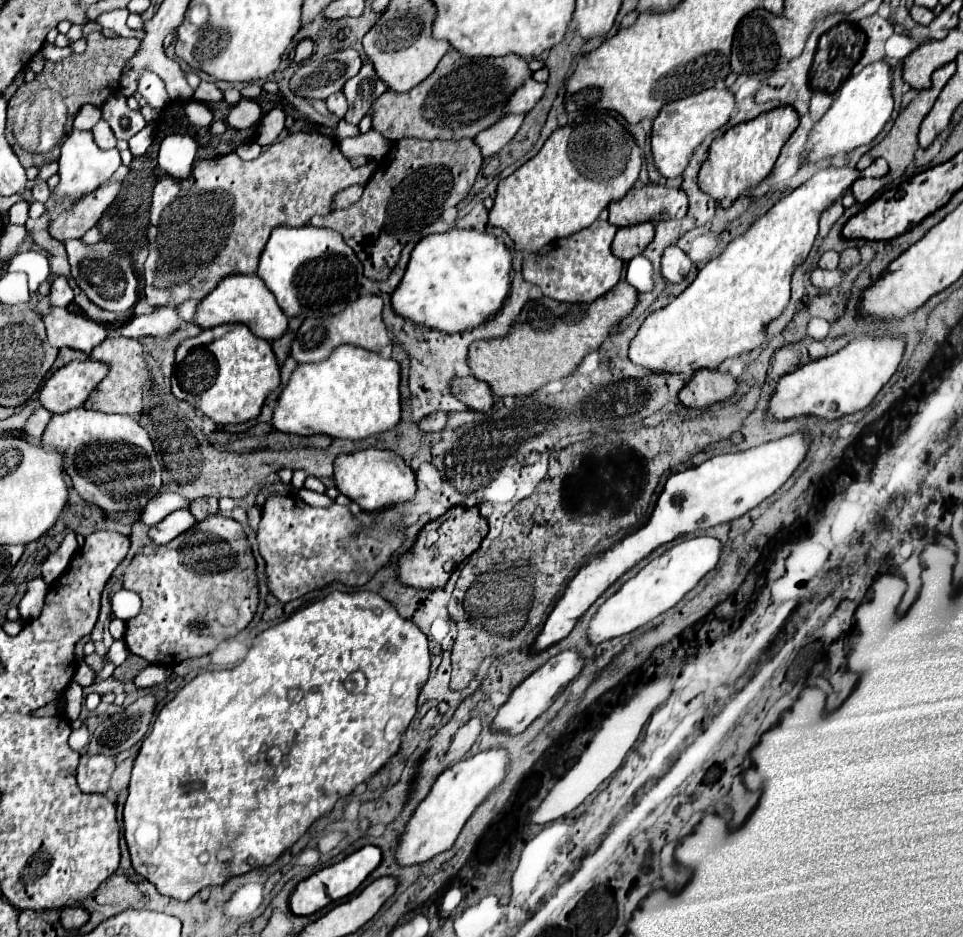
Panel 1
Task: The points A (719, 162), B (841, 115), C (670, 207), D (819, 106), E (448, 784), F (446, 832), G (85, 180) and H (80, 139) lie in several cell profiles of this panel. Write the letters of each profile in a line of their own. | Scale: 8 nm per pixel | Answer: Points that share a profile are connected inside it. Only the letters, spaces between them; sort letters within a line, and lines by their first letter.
A
B
C
D
E F
G H

